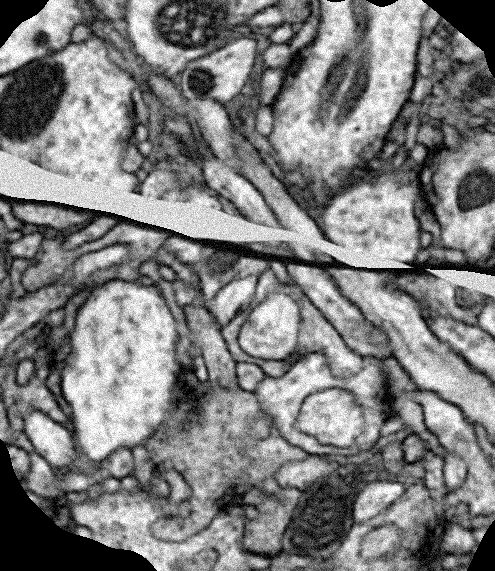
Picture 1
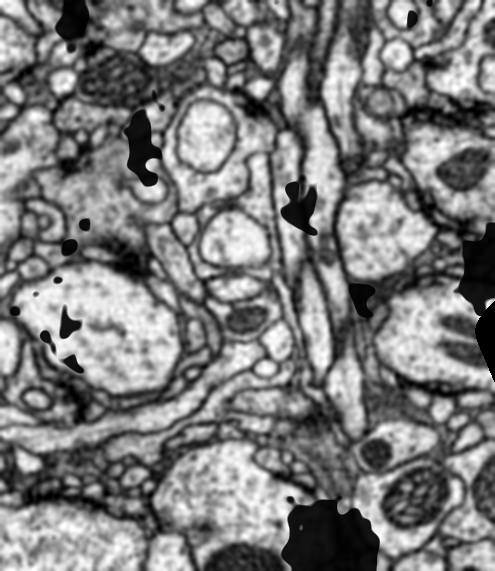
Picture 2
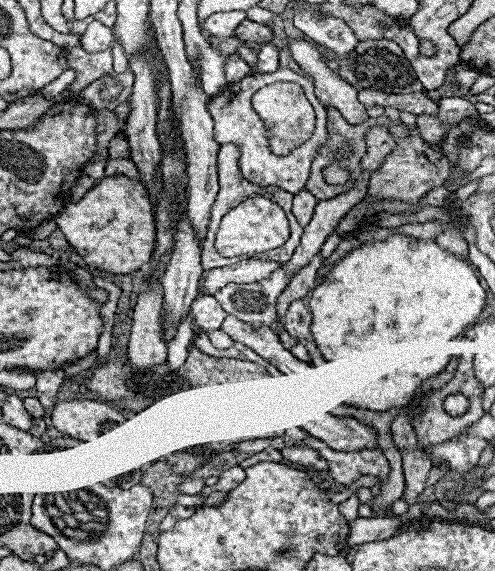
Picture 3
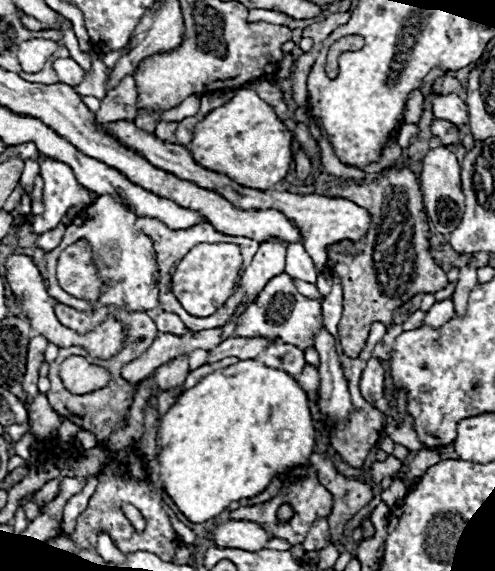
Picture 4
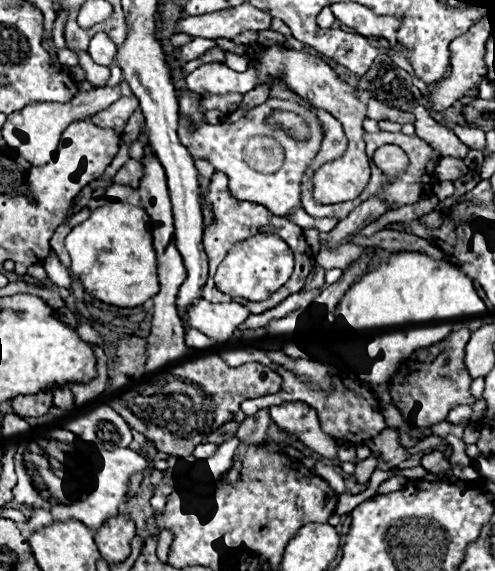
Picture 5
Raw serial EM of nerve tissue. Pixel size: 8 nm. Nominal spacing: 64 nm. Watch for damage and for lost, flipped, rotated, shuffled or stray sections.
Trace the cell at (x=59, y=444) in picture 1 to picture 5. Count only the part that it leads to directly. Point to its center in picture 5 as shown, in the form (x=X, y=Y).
(x=480, y=353)

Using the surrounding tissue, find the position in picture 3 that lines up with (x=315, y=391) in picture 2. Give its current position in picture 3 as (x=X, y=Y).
(x=173, y=365)

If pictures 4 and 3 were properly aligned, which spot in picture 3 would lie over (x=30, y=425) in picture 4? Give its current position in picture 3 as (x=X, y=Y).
(x=445, y=113)

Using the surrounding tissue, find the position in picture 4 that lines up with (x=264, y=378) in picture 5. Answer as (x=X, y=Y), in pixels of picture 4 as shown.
(x=347, y=342)

